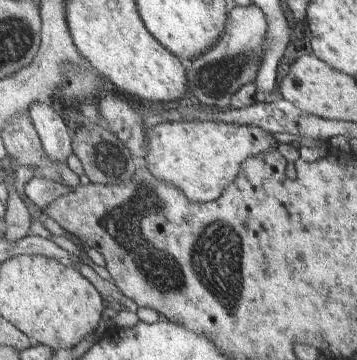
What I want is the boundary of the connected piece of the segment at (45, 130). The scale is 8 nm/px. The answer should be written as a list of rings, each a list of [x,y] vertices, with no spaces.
[[[33,102],[28,113],[53,161],[65,163],[70,156],[74,156],[73,132],[54,107],[43,102]]]

